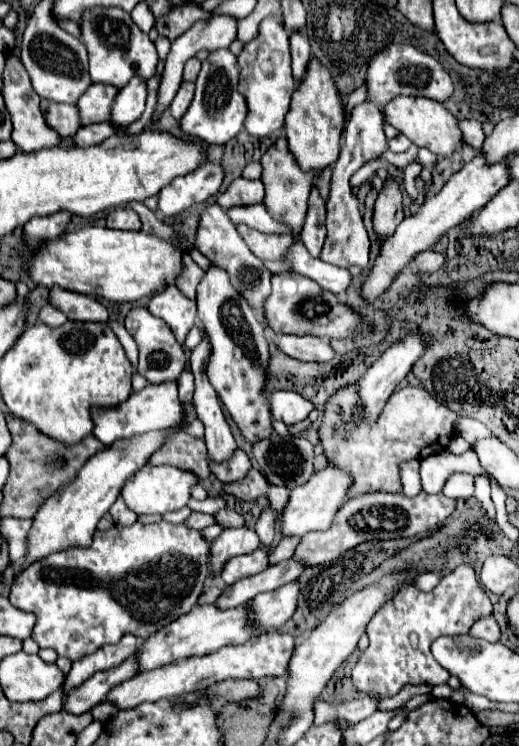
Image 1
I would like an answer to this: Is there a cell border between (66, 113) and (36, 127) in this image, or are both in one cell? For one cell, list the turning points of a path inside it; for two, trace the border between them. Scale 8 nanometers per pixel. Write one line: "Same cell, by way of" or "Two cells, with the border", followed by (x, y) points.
Two cells, with the border (41, 99), (40, 108), (43, 112), (45, 121), (49, 124), (49, 127), (52, 127), (53, 131), (56, 131), (57, 135), (60, 135), (63, 139)

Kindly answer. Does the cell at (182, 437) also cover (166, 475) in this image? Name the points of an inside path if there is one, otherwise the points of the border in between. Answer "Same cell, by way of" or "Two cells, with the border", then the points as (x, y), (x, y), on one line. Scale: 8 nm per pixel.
Two cells, with the border (149, 465), (172, 465), (173, 467), (184, 469), (185, 471), (192, 471), (193, 475), (196, 475), (198, 476), (198, 478), (201, 479)

